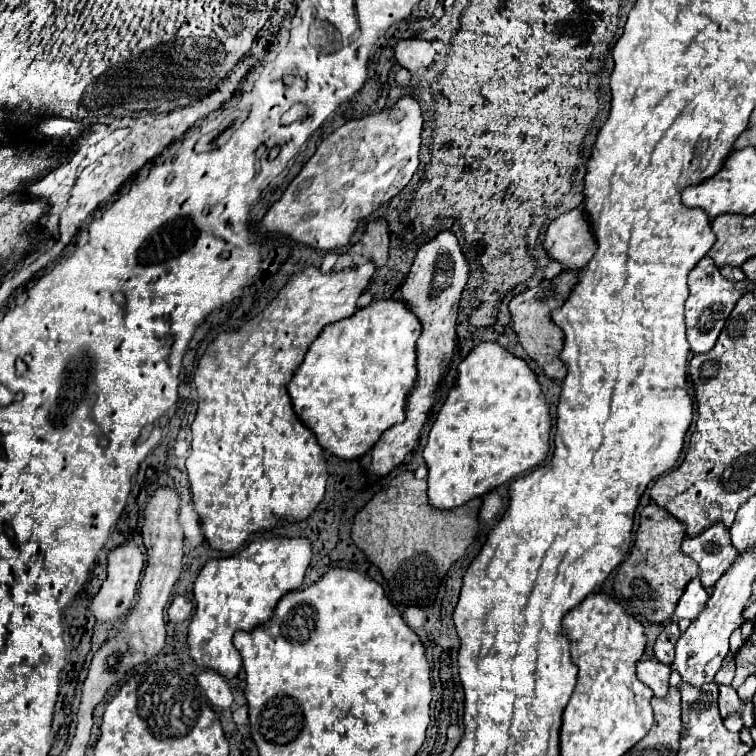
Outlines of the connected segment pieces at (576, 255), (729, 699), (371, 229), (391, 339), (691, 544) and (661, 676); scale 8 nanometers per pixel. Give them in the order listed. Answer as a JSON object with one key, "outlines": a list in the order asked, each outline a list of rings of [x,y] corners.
{"outlines":[[[[583,206],[579,208],[573,208],[565,214],[561,214],[559,218],[555,218],[549,228],[547,228],[547,234],[545,234],[545,248],[547,252],[557,260],[557,262],[563,262],[569,270],[575,270],[575,268],[583,268],[591,256],[595,254],[597,250],[597,244],[595,244],[595,234],[593,234],[593,228],[589,228],[589,216],[585,212]]],[[[719,686],[719,710],[721,718],[737,714],[743,720],[753,720],[753,706],[741,700],[733,686]]],[[[377,218],[367,222],[365,232],[361,236],[361,246],[353,246],[351,250],[339,254],[335,270],[343,270],[347,266],[357,266],[367,260],[373,260],[377,268],[387,262],[389,254],[389,226],[385,218]]],[[[373,300],[353,316],[325,326],[311,342],[303,362],[293,372],[287,390],[297,416],[315,432],[319,444],[343,460],[353,460],[369,452],[379,436],[405,420],[405,402],[417,380],[415,342],[421,336],[421,322],[405,300]]],[[[715,522],[693,538],[687,536],[681,544],[681,552],[699,564],[699,578],[705,588],[713,588],[721,574],[737,560],[737,550],[729,540],[729,530],[721,522]]],[[[643,660],[637,664],[637,678],[649,686],[655,696],[665,698],[669,688],[669,666],[661,664],[659,660]]]]}

